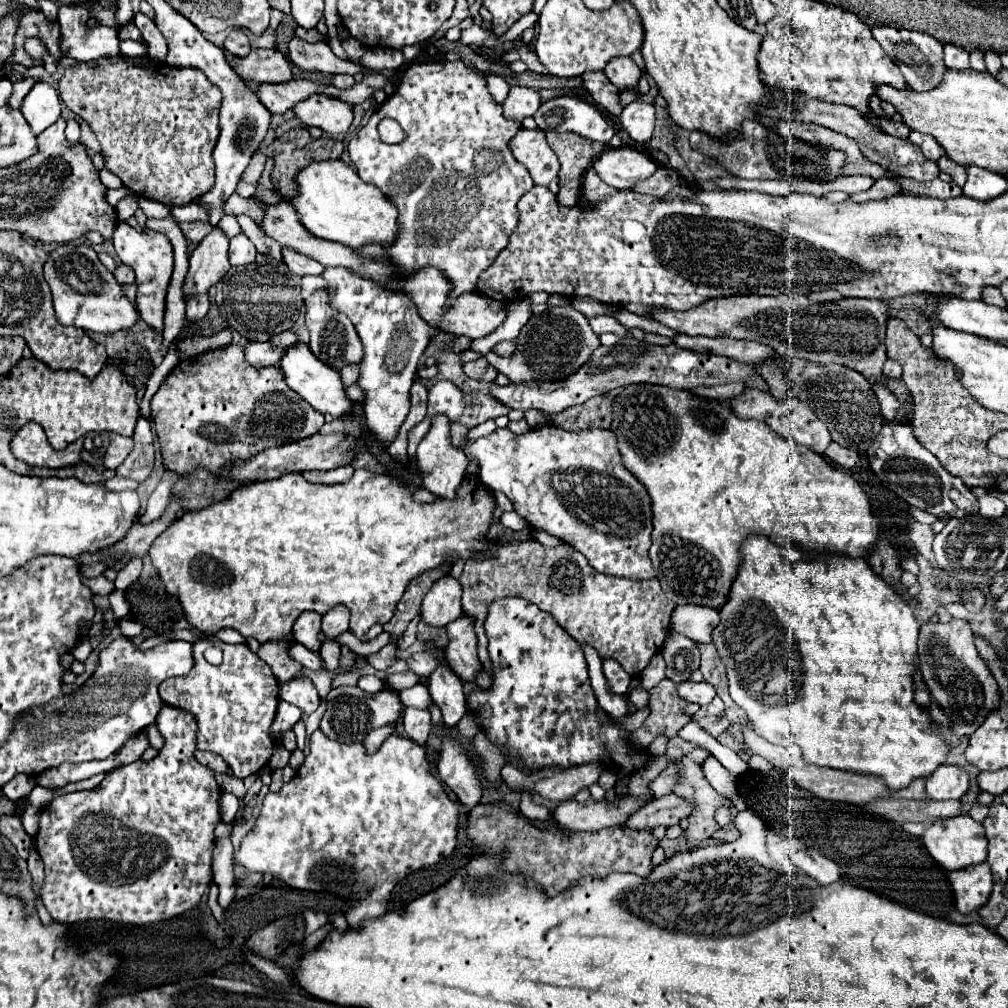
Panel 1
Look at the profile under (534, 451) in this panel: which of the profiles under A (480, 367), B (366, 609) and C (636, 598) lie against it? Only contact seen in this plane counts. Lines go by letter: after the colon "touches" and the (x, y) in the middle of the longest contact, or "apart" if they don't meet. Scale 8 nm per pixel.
A: apart
B: touches (485, 484)
C: touches (598, 570)

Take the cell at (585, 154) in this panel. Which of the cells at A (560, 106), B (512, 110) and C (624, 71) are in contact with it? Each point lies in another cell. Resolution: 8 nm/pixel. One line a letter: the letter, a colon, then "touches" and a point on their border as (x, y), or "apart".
A: touches (578, 135)
B: apart
C: apart

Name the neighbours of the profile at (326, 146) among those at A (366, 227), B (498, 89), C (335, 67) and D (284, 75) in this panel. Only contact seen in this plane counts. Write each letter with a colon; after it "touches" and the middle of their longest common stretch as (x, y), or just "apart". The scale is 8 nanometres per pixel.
A: touches (302, 168)
B: apart
C: apart
D: apart

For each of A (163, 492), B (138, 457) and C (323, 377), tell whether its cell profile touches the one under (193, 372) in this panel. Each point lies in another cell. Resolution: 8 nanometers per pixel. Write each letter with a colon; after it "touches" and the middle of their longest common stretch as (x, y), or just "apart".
A: touches (173, 471)
B: touches (152, 425)
C: touches (297, 392)

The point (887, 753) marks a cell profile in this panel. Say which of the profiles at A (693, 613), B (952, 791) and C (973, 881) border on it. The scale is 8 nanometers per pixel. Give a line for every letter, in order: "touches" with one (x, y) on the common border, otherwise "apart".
A: touches (715, 625)
B: touches (935, 772)
C: apart

